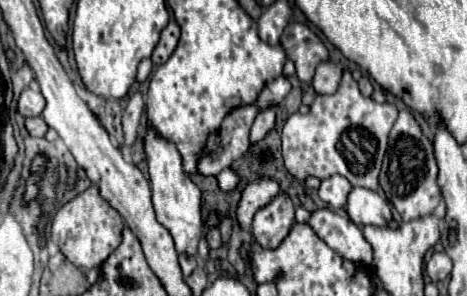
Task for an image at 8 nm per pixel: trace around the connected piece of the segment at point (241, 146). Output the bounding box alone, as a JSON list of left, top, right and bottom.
[196,106,258,176]

